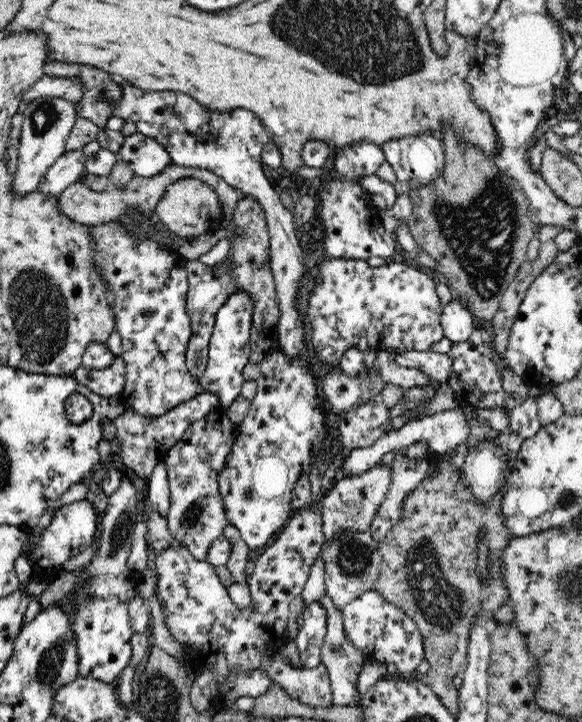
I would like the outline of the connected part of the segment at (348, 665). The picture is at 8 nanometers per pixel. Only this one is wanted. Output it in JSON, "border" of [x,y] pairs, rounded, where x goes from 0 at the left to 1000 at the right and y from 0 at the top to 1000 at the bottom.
{"border":[[[558,823],[553,828],[548,828],[546,832],[560,846],[562,877],[558,878],[558,886],[553,895],[553,920],[560,922],[565,931],[570,964],[574,968],[572,976],[613,978],[608,970],[610,947],[619,934],[617,928],[631,918],[624,914],[619,903],[593,885],[588,849],[574,839],[570,830]]]}

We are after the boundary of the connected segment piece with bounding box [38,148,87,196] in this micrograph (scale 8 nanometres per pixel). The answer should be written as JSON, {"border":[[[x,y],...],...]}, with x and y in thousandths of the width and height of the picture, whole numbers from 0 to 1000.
{"border":[[[143,205],[112,209],[74,242],[65,265],[103,270],[112,260],[117,260],[119,255],[134,251],[137,241],[148,237],[148,220]]]}

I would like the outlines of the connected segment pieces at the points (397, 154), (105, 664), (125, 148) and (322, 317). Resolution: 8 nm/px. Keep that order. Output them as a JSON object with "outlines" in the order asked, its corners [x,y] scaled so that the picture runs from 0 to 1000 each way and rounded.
{"outlines":[[[[722,181],[680,194],[667,193],[655,199],[655,206],[682,249],[704,252],[704,260],[746,249],[765,222],[758,190],[746,181]]],[[[141,813],[124,814],[112,830],[112,849],[119,853],[119,866],[127,880],[134,936],[196,947],[196,938],[216,925],[227,909],[223,884],[230,873],[223,863],[222,835],[210,832],[203,824],[168,827],[162,821],[141,819]]],[[[234,181],[215,188],[203,208],[206,222],[220,226],[237,244],[265,244],[294,224],[290,213],[265,193]]],[[[574,357],[560,361],[552,368],[552,375],[548,377],[546,396],[538,402],[538,406],[531,411],[531,440],[536,450],[536,474],[543,490],[557,499],[557,501],[564,501],[564,507],[567,507],[581,506],[581,499],[584,499],[589,488],[601,485],[605,478],[615,481],[615,483],[622,483],[625,488],[636,485],[636,482],[639,485],[660,486],[672,479],[689,482],[687,488],[703,485],[732,486],[744,474],[749,474],[761,467],[761,454],[758,453],[756,440],[761,424],[756,414],[753,414],[747,398],[749,393],[746,392],[746,386],[742,384],[725,378],[716,371],[708,371],[692,363],[684,363],[682,360],[675,360],[660,368],[646,371],[639,371],[629,360],[595,360]]]]}

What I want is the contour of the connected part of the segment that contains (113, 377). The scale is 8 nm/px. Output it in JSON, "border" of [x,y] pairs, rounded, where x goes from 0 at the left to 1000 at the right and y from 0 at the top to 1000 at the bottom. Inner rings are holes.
{"border":[[[199,492],[189,510],[162,511],[137,507],[127,511],[122,521],[134,532],[149,535],[172,548],[206,548],[215,533],[215,507],[210,494]]]}

